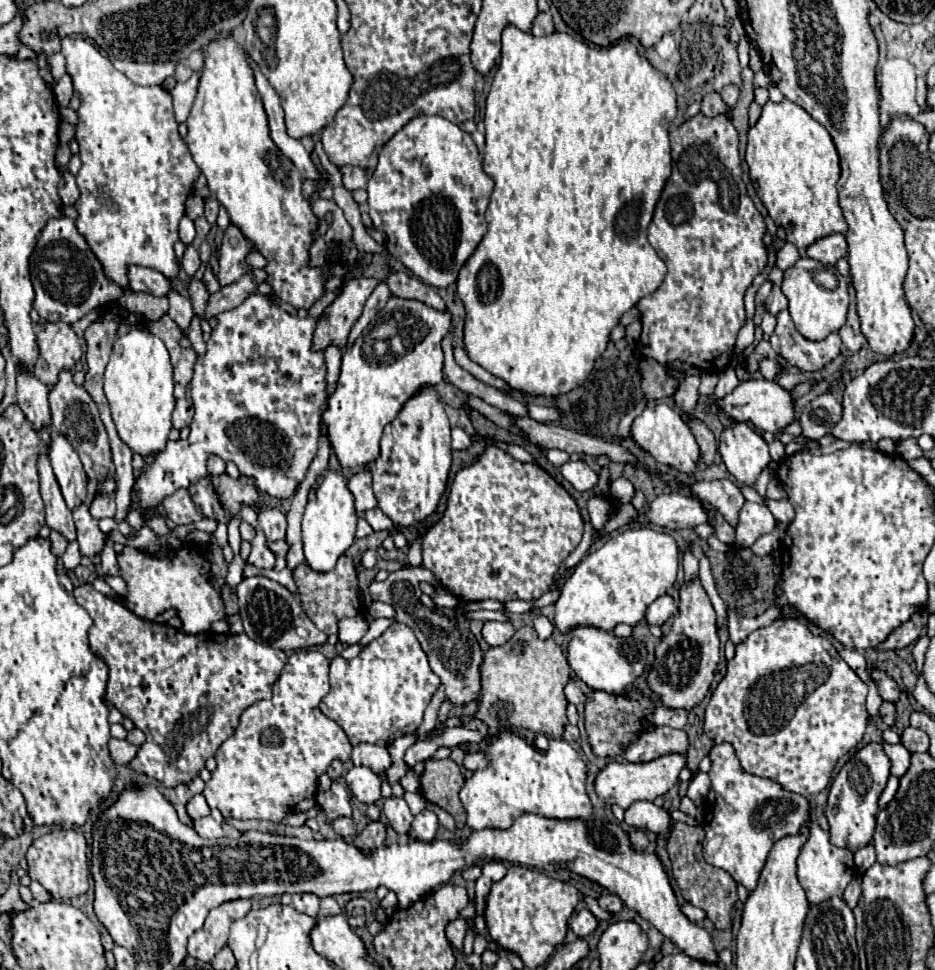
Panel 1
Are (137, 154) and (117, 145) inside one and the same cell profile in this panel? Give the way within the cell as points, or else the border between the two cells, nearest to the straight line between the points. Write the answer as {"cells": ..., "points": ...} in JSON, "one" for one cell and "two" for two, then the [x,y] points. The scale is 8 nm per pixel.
{"cells":"one","points":[[135,154],[131,162],[121,160]]}

